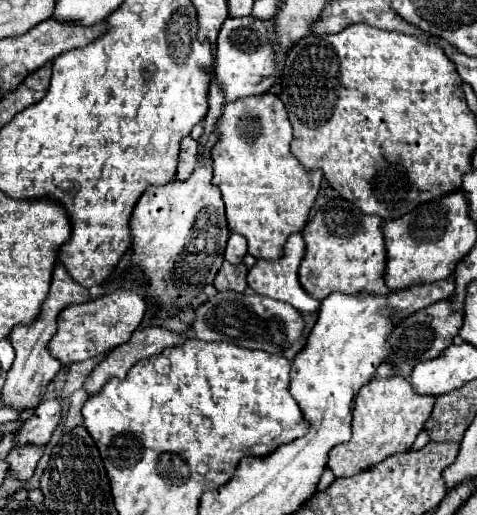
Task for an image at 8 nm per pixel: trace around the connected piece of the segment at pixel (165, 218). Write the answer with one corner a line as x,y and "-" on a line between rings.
212,130
208,136
208,142
200,146
198,150
198,166
190,174
188,180
174,180
168,182
166,186
148,186
146,192
140,196
132,218
130,218
130,232
132,232
132,264
142,270
142,280
144,288
138,290
138,284
132,280
132,274
124,274
118,284
132,288
134,292
140,292
140,296
152,296
156,298
158,306
162,310
172,310
172,308
184,308
188,306
206,284
212,284
216,272
220,270
224,262
224,246
230,236
228,226
226,226
226,216
224,216
224,202
220,198
218,186
212,184
212,166
210,164
210,150
218,142
218,130

